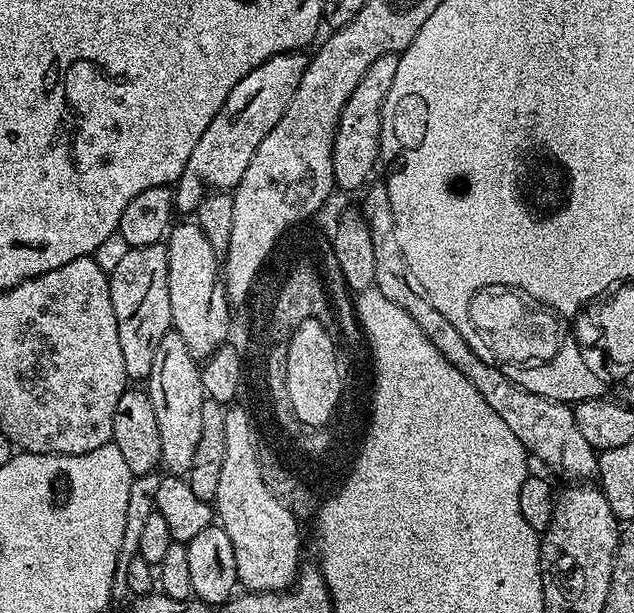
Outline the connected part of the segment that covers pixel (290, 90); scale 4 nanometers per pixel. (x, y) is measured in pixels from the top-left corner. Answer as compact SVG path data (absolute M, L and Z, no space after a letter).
M298 51L271 56L250 70L250 74L246 74L242 82L230 90L226 102L222 102L222 110L214 114L210 126L206 126L206 134L198 138L198 146L194 146L174 185L174 208L177 213L195 213L210 190L235 189L242 174L246 174L246 166L250 166L250 158L254 158L254 150L258 150L258 142L262 142L262 138L278 126L278 118L286 114L286 106L290 106L290 98L294 98L294 90L298 90L298 82L302 82L302 74L306 74L309 57L304 55L303 51Z

